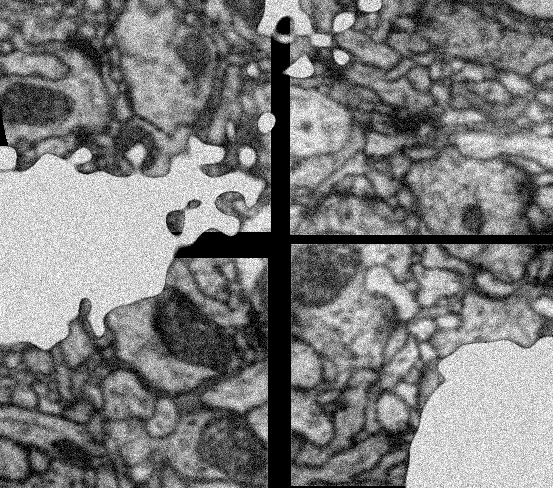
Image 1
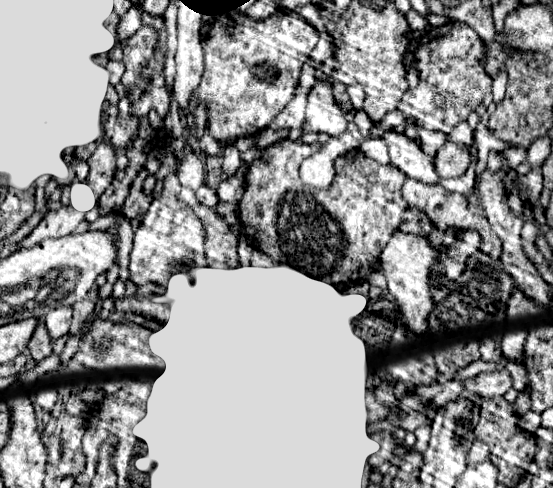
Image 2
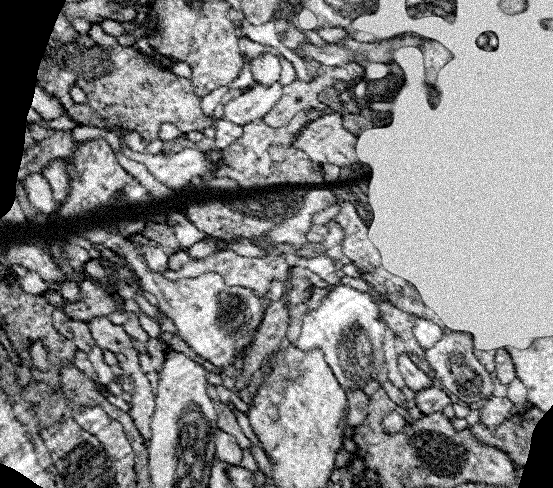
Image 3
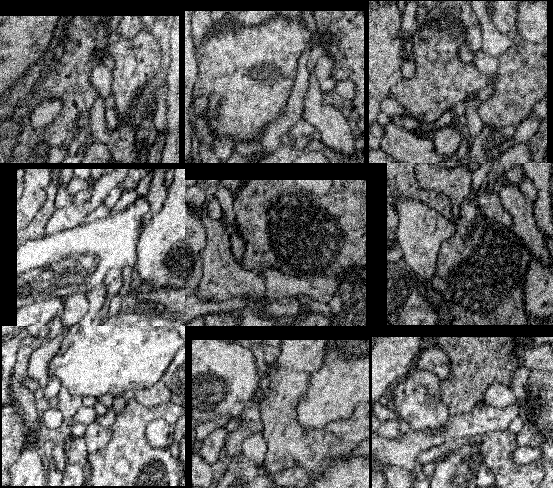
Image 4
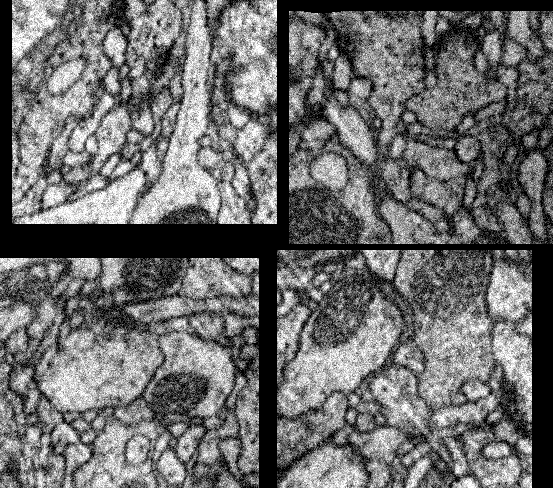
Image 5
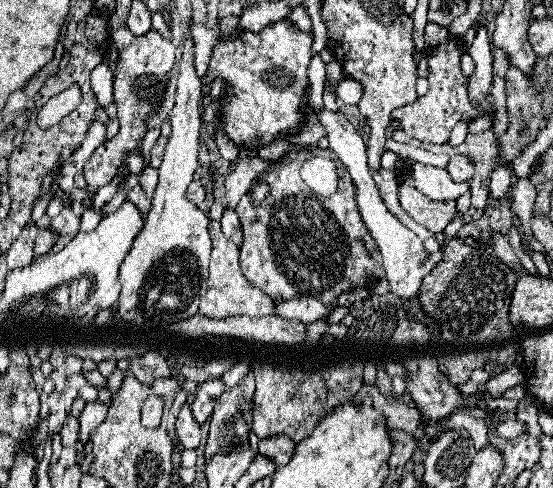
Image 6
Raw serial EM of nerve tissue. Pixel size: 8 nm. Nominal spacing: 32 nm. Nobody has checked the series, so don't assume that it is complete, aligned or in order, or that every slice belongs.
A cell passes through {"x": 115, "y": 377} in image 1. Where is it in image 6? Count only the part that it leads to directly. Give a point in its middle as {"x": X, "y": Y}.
{"x": 434, "y": 395}

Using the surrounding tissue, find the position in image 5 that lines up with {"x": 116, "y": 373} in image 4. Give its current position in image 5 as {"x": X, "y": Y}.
{"x": 96, "y": 389}

